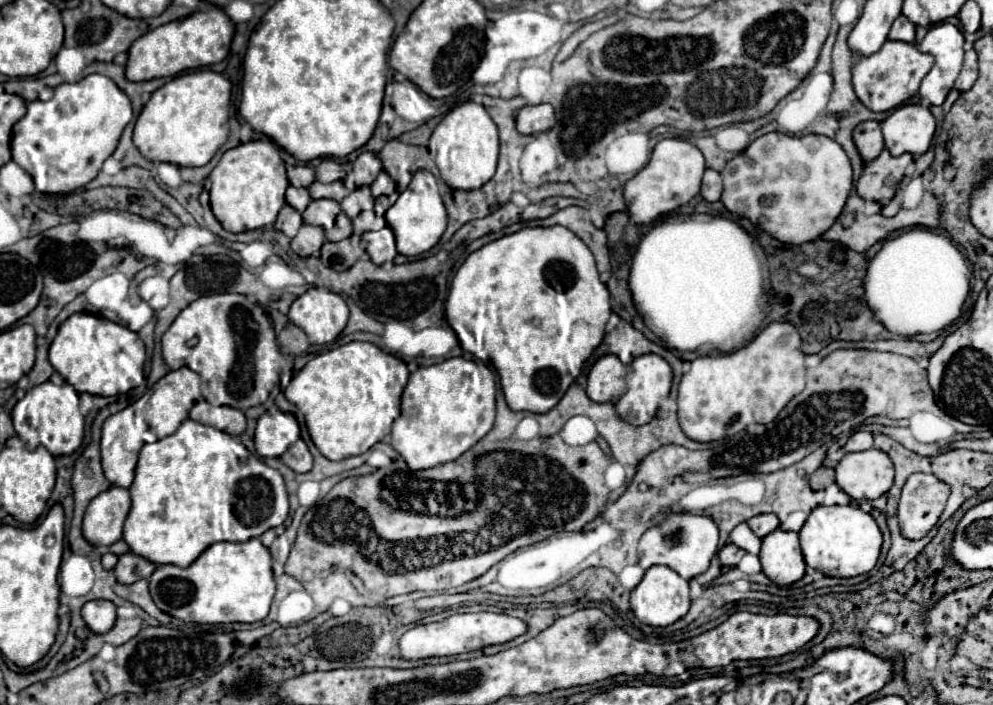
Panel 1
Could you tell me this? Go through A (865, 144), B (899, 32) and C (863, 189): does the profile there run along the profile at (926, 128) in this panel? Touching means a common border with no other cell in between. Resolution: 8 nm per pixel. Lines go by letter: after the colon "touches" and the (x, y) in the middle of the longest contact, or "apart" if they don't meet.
A: touches (882, 135)
B: apart
C: touches (899, 155)

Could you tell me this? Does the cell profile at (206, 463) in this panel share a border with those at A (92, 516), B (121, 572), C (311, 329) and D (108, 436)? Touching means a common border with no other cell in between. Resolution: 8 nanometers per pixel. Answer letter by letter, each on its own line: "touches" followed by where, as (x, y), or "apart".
A: touches (127, 512)
B: touches (143, 557)
C: apart
D: touches (152, 442)

